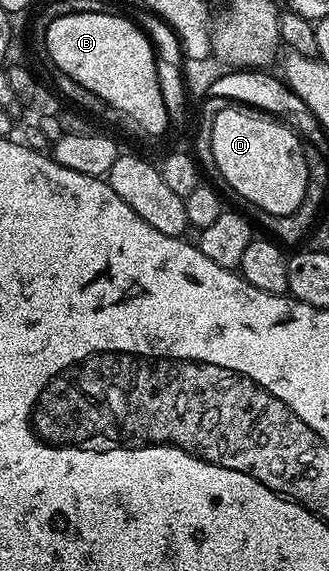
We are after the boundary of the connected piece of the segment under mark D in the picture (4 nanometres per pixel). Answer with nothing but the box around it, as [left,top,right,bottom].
[212,106,308,216]

